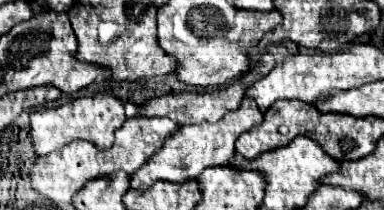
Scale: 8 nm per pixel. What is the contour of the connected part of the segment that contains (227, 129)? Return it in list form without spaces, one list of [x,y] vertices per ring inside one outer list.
[[[244,98],[238,110],[224,114],[224,118],[216,124],[202,122],[192,126],[180,126],[178,134],[170,134],[170,138],[166,138],[166,142],[162,144],[162,150],[154,154],[154,158],[148,158],[146,166],[138,168],[130,176],[130,188],[146,188],[158,180],[182,184],[188,180],[198,180],[202,170],[208,166],[226,166],[226,162],[234,156],[234,142],[238,140],[238,136],[260,122],[262,112],[258,110],[256,102],[252,98]]]

